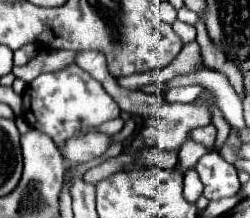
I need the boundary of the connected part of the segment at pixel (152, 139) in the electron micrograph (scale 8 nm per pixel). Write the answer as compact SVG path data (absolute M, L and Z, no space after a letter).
M79 51L75 55L75 63L85 69L89 75L93 75L105 89L107 93L117 101L117 105L123 109L123 111L131 111L135 115L141 115L149 121L153 121L153 127L143 127L141 133L131 141L131 149L135 145L155 145L159 149L165 149L165 151L179 151L181 145L189 139L189 131L195 129L195 127L203 127L203 125L209 125L211 123L211 107L213 107L213 99L195 99L191 103L169 103L165 101L161 95L149 95L149 93L143 93L143 91L131 91L131 89L125 89L117 83L117 79L107 71L107 63L105 63L105 57L103 53L99 51Z

